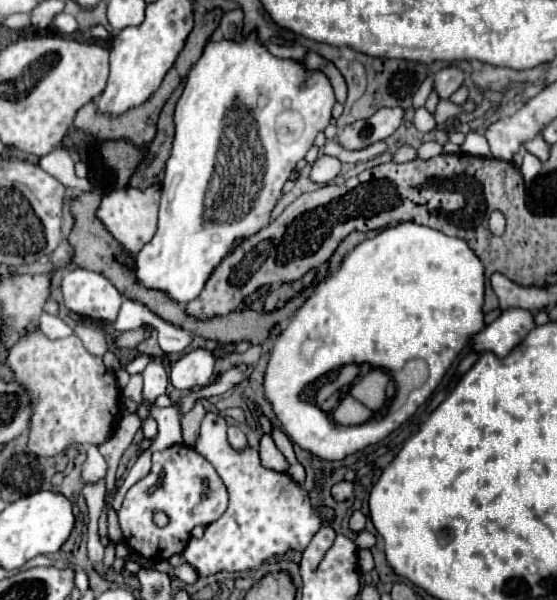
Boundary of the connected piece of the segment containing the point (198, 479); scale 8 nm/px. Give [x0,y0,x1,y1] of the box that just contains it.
[118,443,228,561]

